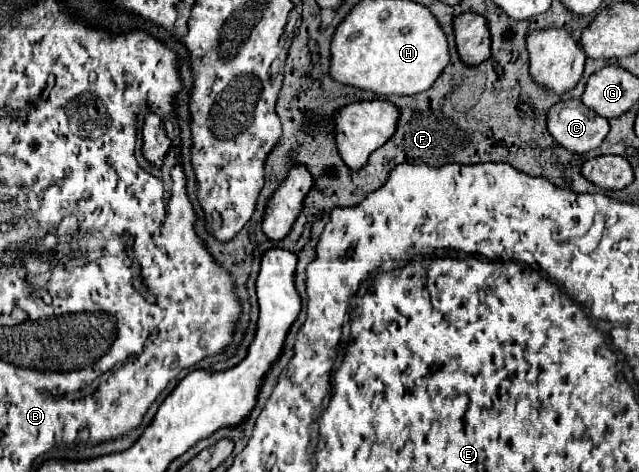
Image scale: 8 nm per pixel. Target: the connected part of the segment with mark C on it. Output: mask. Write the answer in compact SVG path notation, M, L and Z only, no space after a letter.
M568 100L548 112L548 132L562 148L586 154L604 142L608 120L588 110L580 100Z

